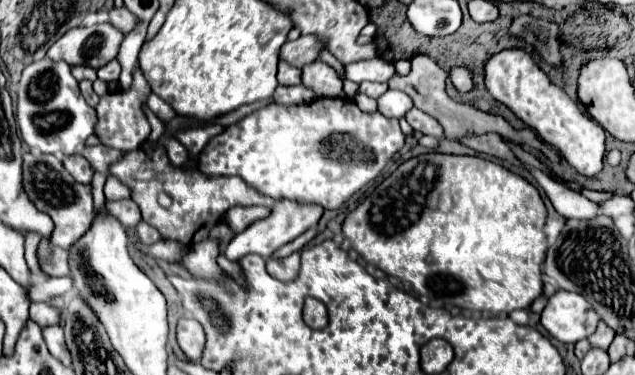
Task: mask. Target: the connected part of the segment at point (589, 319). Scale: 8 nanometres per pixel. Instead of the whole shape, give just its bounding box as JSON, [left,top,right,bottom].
[541,291,599,343]

